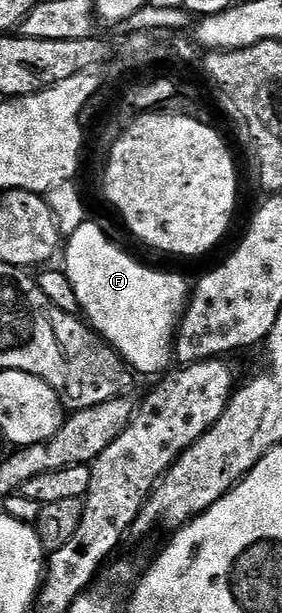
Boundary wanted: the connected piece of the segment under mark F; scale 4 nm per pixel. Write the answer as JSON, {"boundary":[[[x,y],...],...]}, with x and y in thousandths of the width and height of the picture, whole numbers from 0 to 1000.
{"boundary":[[[323,364],[273,369],[230,392],[230,442],[259,473],[273,473],[291,514],[482,608],[560,615],[610,599],[635,524],[663,507],[670,463],[663,470],[621,444],[546,444],[489,431],[365,380],[358,367]]]}

